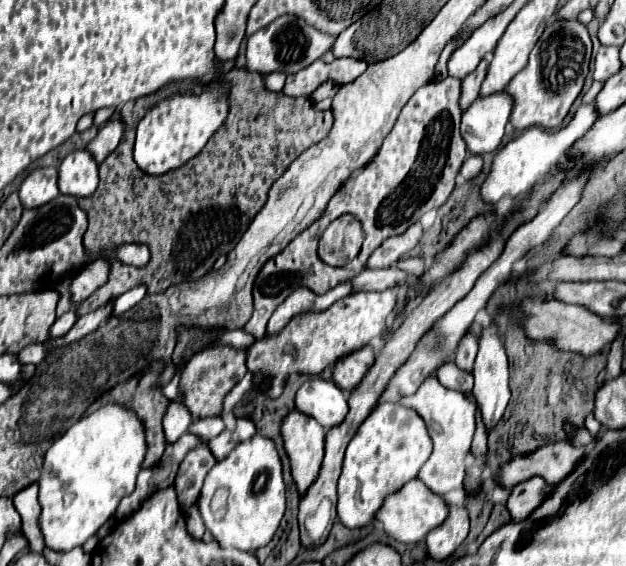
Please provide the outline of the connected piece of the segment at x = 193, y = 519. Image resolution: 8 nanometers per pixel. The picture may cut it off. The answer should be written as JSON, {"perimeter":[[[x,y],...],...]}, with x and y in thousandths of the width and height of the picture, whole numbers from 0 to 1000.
{"perimeter":[[[313,883],[313,887],[300,898],[300,905],[297,905],[297,929],[300,929],[300,940],[304,940],[307,947],[313,947],[316,954],[326,947],[329,929],[326,929],[323,912],[316,908],[316,883]]]}

